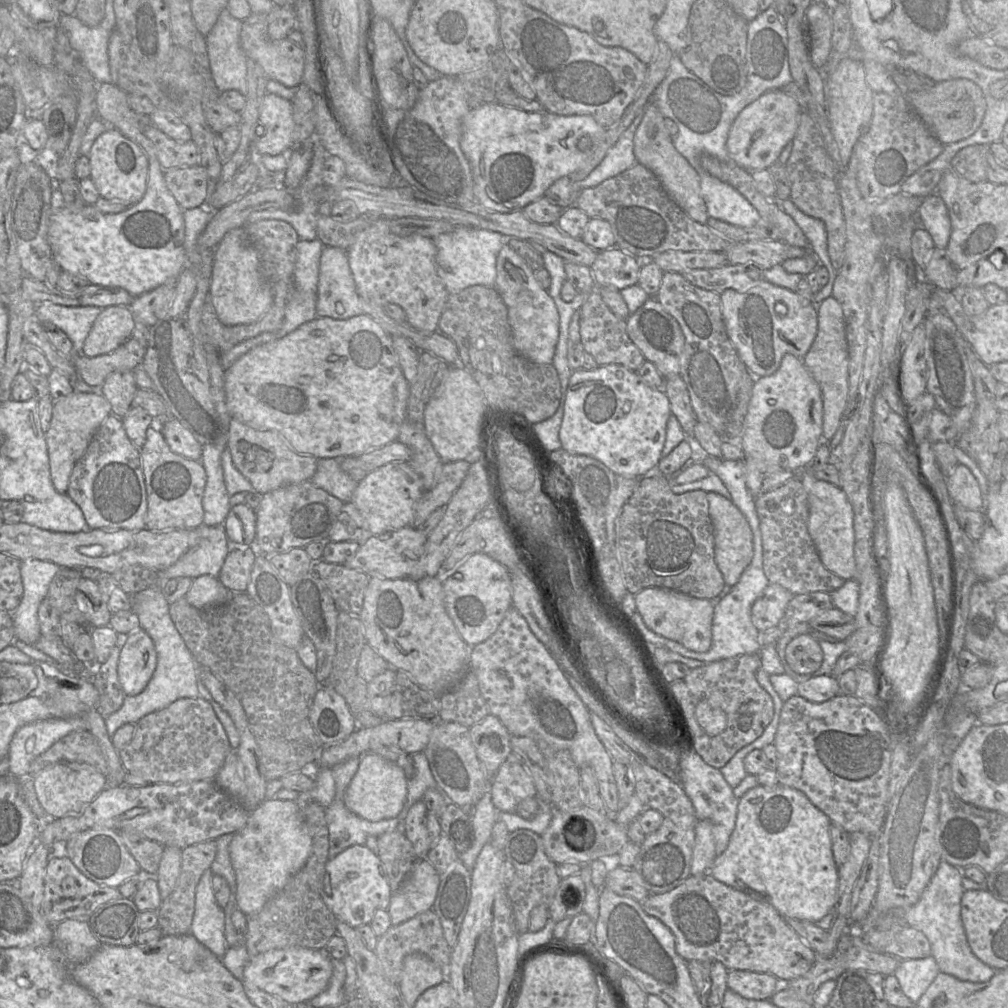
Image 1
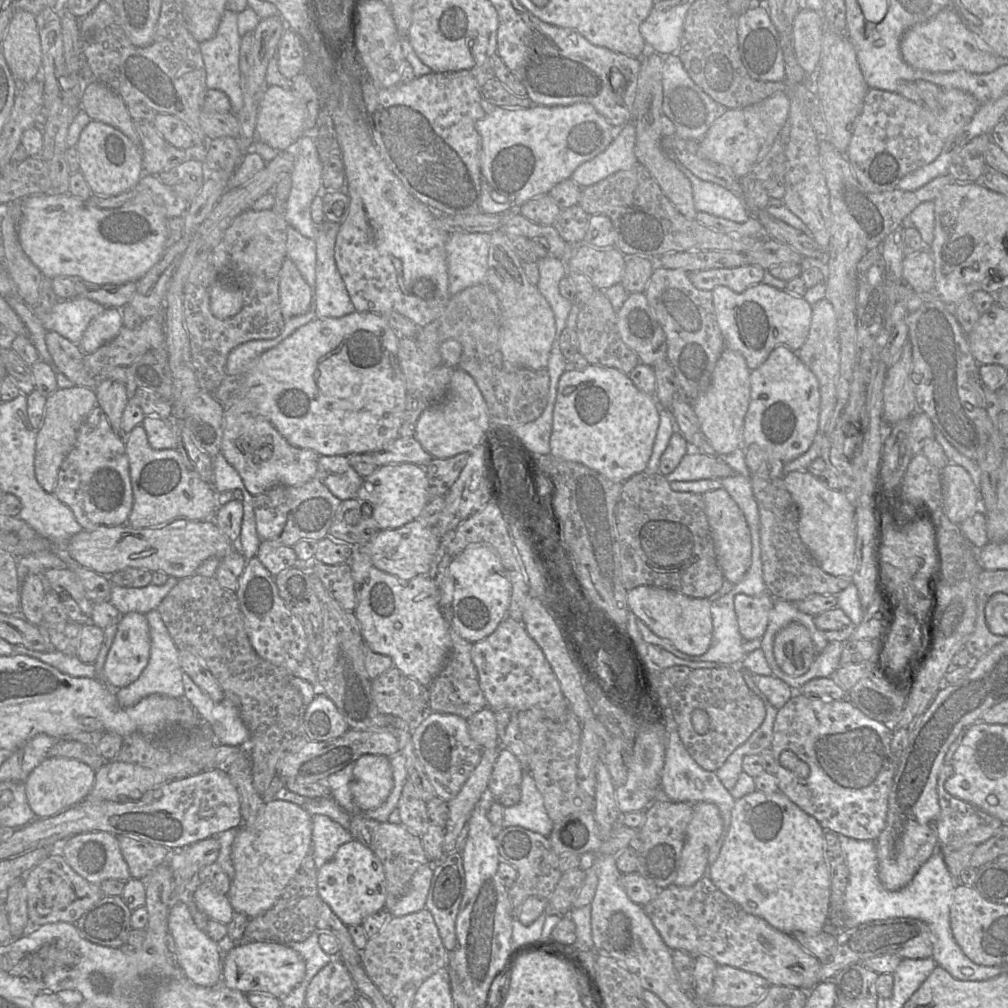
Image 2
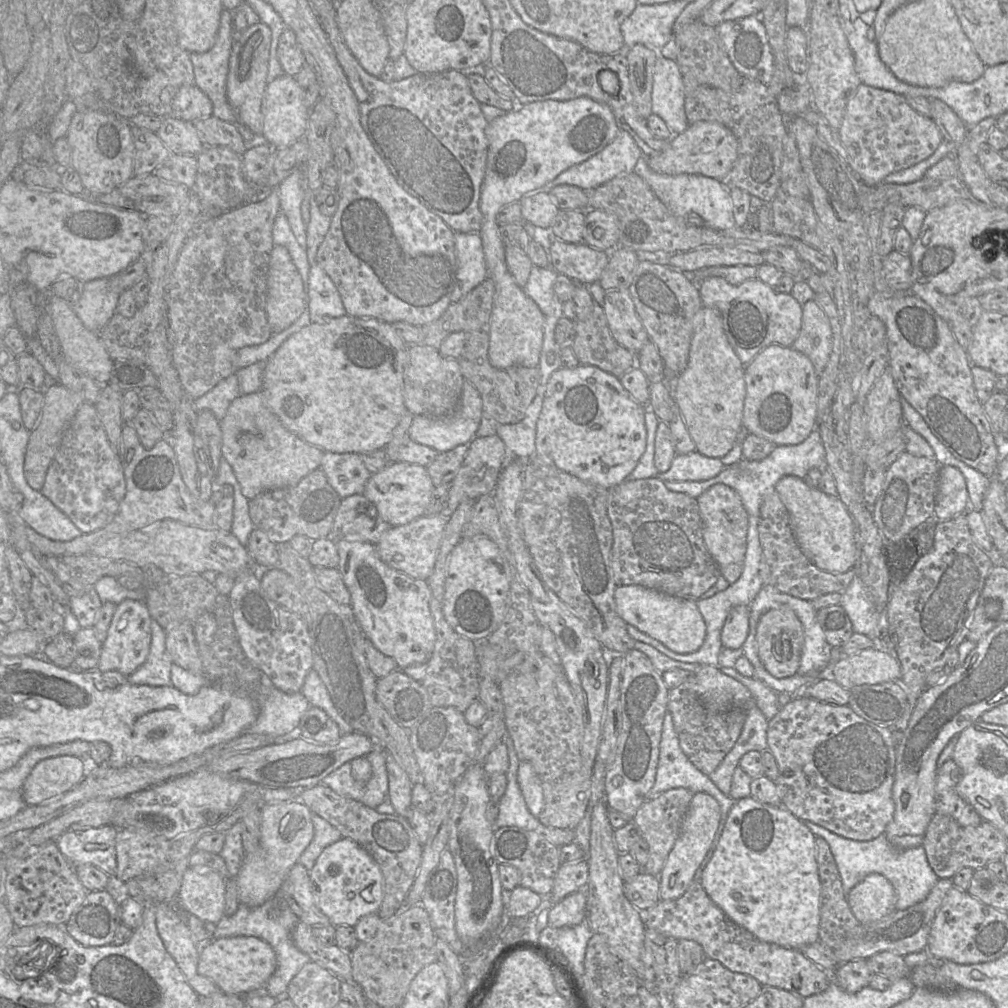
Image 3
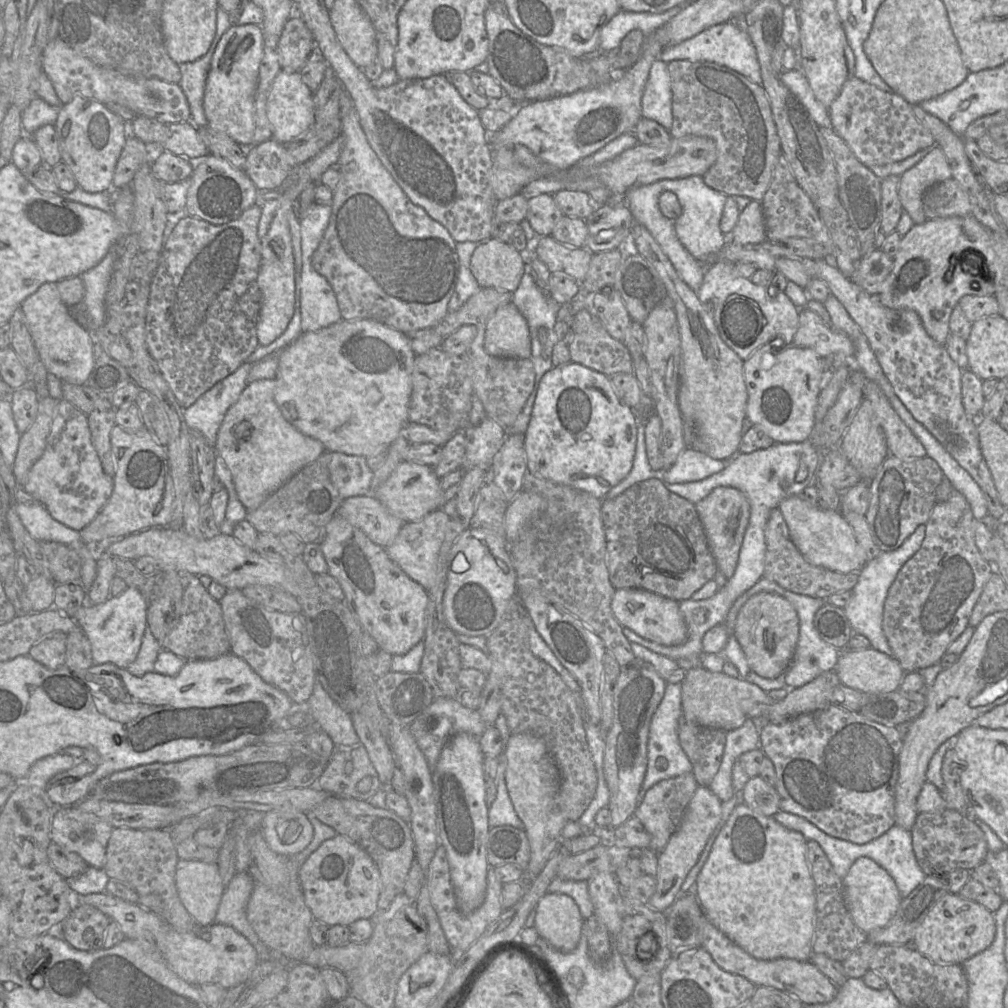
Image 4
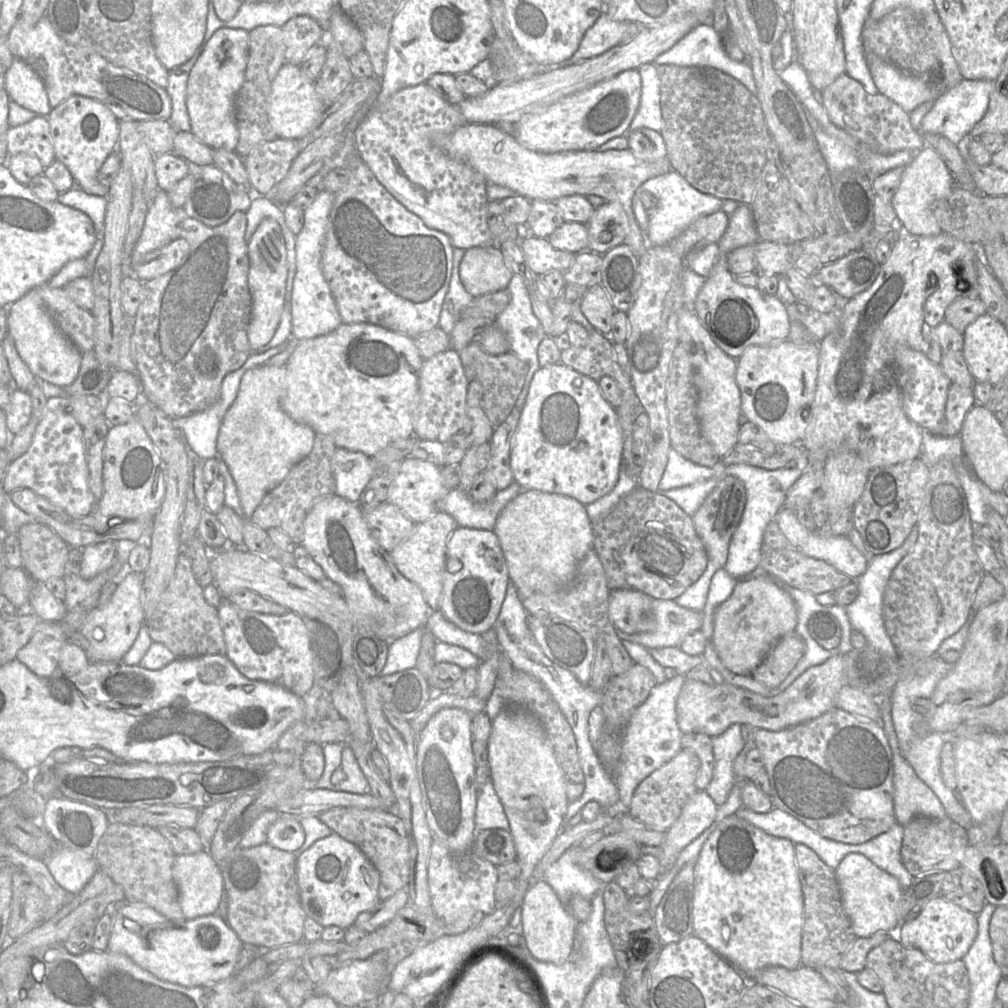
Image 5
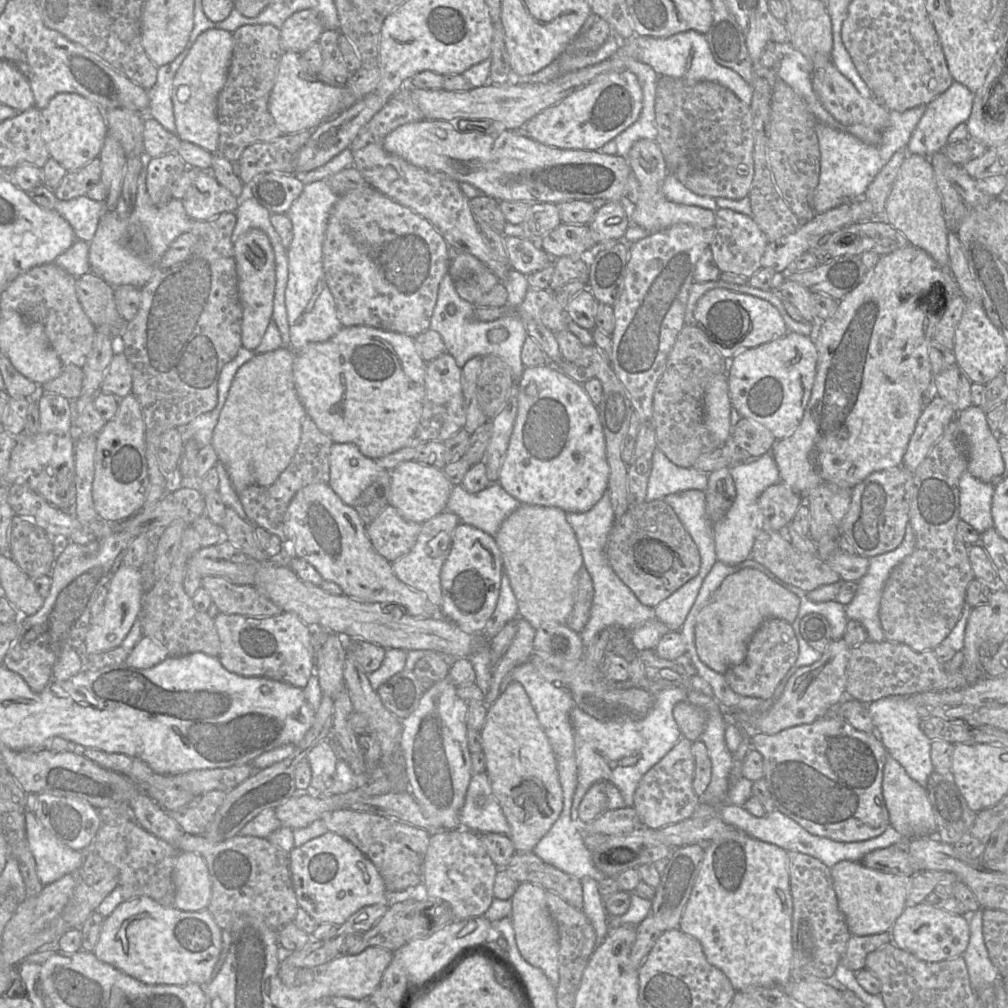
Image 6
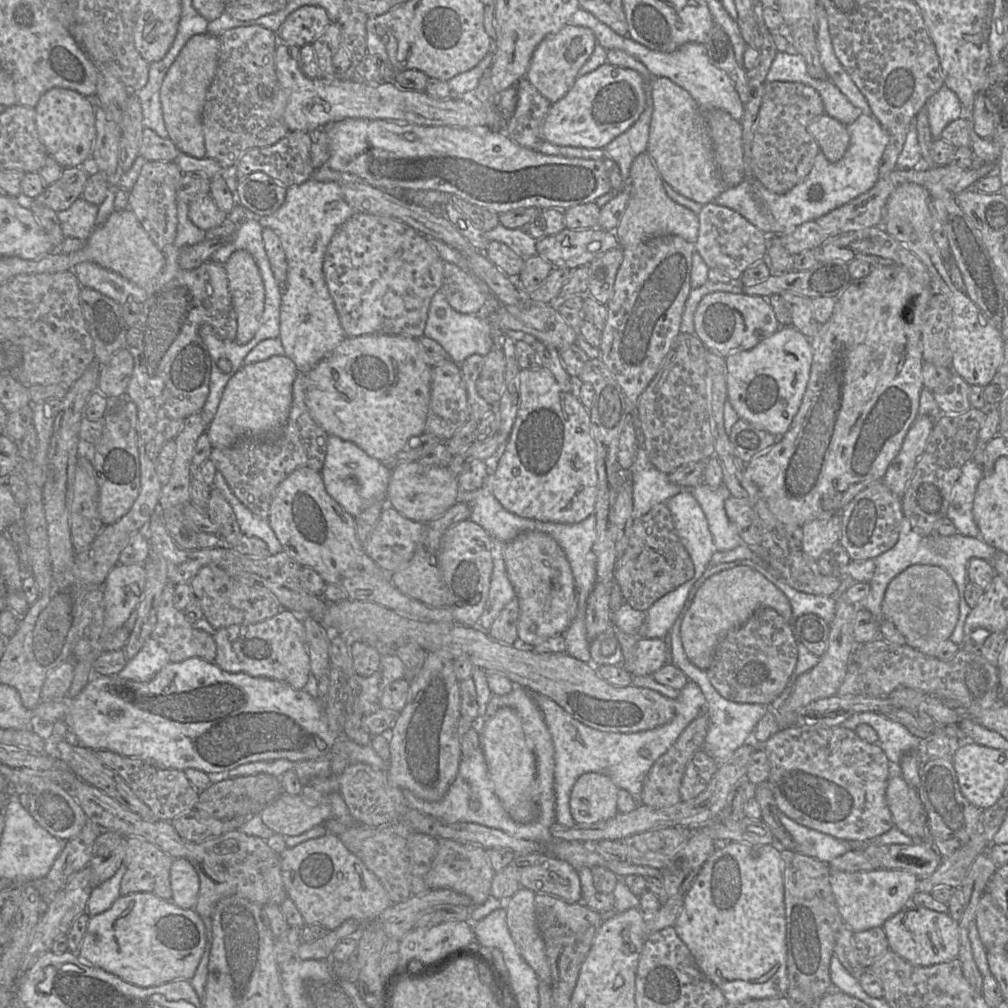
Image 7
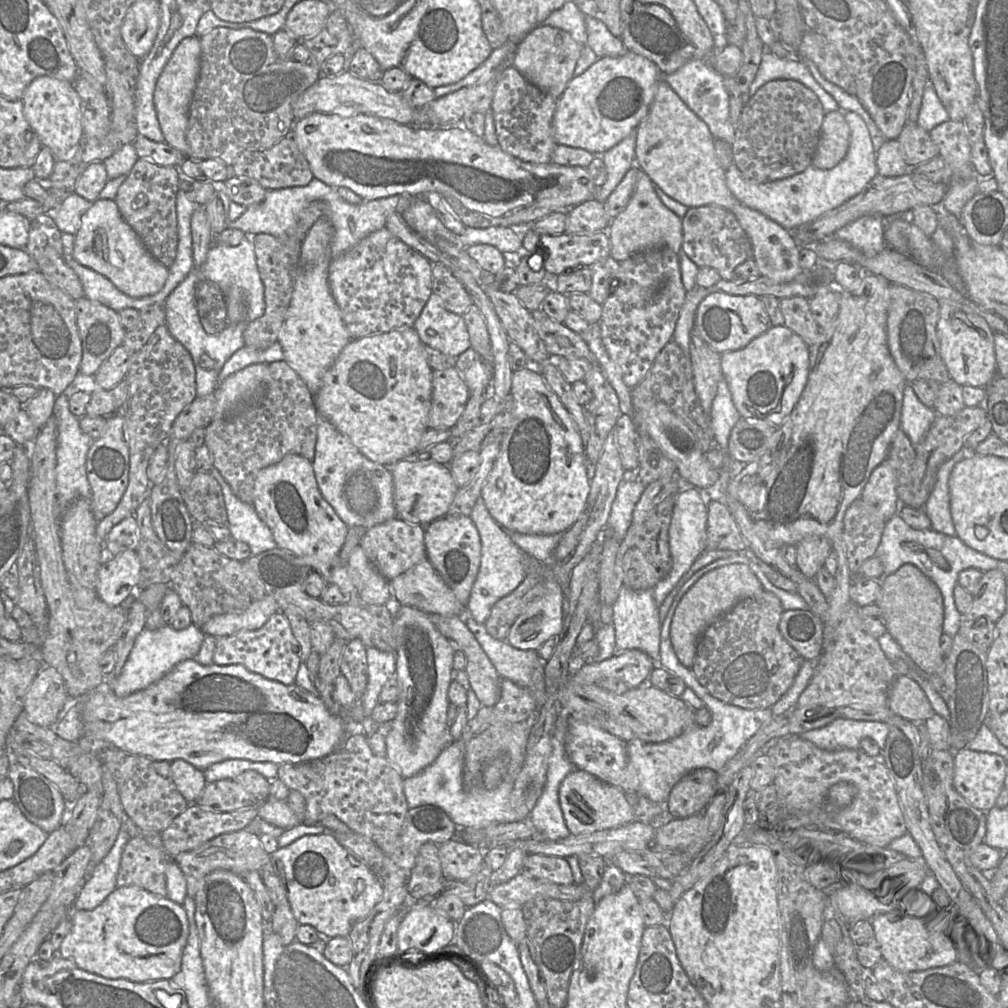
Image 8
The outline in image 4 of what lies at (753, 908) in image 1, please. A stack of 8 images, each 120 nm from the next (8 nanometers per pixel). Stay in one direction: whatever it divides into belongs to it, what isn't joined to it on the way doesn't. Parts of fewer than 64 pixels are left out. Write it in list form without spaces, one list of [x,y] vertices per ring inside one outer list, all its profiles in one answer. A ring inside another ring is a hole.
[[[707,918],[702,922],[702,947],[723,970],[744,977],[757,987],[764,986],[781,990],[795,997],[805,1006],[828,1003],[837,995],[838,987],[811,961],[798,961],[788,958],[757,959],[722,933]]]

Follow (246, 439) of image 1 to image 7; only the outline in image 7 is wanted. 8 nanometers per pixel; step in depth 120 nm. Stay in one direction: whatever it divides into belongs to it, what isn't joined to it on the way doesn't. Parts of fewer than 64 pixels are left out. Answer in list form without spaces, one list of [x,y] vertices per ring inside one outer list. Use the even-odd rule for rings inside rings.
[[[286,355],[243,365],[226,383],[215,416],[207,428],[211,446],[228,448],[245,438],[267,440],[278,435],[289,415],[292,385],[297,375],[294,362]]]

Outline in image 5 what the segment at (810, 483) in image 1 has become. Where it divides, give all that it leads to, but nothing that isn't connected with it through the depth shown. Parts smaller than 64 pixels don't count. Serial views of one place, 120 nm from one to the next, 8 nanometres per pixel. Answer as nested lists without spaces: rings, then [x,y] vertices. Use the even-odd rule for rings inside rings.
[[[782,508],[776,520],[789,543],[803,555],[823,560],[853,580],[857,580],[865,572],[868,566],[868,556],[861,553],[847,536],[833,535],[827,530],[827,525],[826,529],[811,531],[799,522],[796,511],[788,508]]]

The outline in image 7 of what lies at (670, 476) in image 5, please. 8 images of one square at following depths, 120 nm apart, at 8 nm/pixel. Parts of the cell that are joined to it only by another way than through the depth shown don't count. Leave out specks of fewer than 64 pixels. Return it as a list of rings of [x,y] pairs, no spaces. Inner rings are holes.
[[[640,447],[631,467],[633,519],[647,514],[653,507],[665,503],[682,492],[692,493],[696,487],[682,487],[672,483],[669,475],[657,470]]]

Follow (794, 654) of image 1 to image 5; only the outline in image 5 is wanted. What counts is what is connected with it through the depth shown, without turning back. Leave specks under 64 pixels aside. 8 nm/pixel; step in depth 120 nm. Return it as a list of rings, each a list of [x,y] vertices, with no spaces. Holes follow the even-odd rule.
[[[764,577],[738,581],[731,596],[714,613],[712,643],[722,664],[737,675],[751,675],[774,644],[795,631],[797,609],[792,597]]]

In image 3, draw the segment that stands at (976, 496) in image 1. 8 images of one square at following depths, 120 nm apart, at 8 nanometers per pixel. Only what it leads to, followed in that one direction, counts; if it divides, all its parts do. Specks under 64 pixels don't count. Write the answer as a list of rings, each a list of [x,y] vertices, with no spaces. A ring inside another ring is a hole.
[[[942,466],[935,497],[935,518],[946,521],[969,509],[971,503],[963,474],[956,467]]]

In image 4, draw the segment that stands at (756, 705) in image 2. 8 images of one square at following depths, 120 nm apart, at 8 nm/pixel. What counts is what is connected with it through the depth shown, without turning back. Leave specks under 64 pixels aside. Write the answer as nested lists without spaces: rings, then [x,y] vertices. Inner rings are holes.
[[[681,715],[678,726],[680,745],[692,764],[699,786],[709,786],[719,770],[727,732],[701,726]]]

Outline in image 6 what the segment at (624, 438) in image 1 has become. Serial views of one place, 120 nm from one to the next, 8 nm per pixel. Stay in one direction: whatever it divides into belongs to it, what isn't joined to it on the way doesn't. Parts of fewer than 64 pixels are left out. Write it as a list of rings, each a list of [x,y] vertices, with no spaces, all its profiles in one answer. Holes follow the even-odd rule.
[[[550,364],[534,368],[525,368],[519,381],[517,416],[500,470],[498,483],[508,494],[517,499],[521,504],[556,507],[566,513],[584,513],[597,504],[606,492],[608,488],[609,471],[609,465],[606,458],[605,437],[599,419],[599,413],[596,406],[592,403],[590,397],[586,393],[583,384],[574,381],[565,375],[558,367],[551,366]],[[530,384],[536,384],[538,389],[538,394],[536,396],[527,395],[526,388]]]

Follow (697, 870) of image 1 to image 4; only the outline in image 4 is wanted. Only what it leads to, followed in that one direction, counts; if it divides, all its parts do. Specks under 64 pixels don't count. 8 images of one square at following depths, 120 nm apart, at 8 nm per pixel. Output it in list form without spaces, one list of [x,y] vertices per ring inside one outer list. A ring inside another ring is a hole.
[[[708,786],[697,787],[678,828],[670,837],[664,849],[658,853],[658,870],[655,876],[656,889],[647,904],[651,908],[663,912],[678,898],[685,878],[697,863],[709,837],[721,819],[721,804],[720,799]]]

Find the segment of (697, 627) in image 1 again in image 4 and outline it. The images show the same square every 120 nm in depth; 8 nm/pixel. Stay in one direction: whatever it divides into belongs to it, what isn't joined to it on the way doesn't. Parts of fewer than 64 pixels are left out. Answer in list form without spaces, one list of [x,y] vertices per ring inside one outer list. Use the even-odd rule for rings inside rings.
[[[616,589],[611,609],[624,628],[638,636],[663,646],[677,646],[687,638],[687,625],[679,610],[679,602],[642,589]]]

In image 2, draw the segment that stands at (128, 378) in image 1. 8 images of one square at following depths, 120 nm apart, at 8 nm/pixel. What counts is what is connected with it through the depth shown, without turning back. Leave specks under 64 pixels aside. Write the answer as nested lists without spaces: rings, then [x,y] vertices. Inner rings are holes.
[[[102,378],[99,379],[95,392],[97,405],[106,414],[114,432],[124,435],[121,430],[121,420],[127,401],[131,397],[131,391],[120,381]]]

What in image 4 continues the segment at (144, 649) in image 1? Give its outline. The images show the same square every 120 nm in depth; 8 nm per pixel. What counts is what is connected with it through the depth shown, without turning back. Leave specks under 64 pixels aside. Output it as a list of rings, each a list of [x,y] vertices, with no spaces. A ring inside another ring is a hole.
[[[134,587],[101,604],[85,604],[71,617],[90,641],[94,664],[114,664],[127,668],[138,655],[147,628],[148,602]]]

